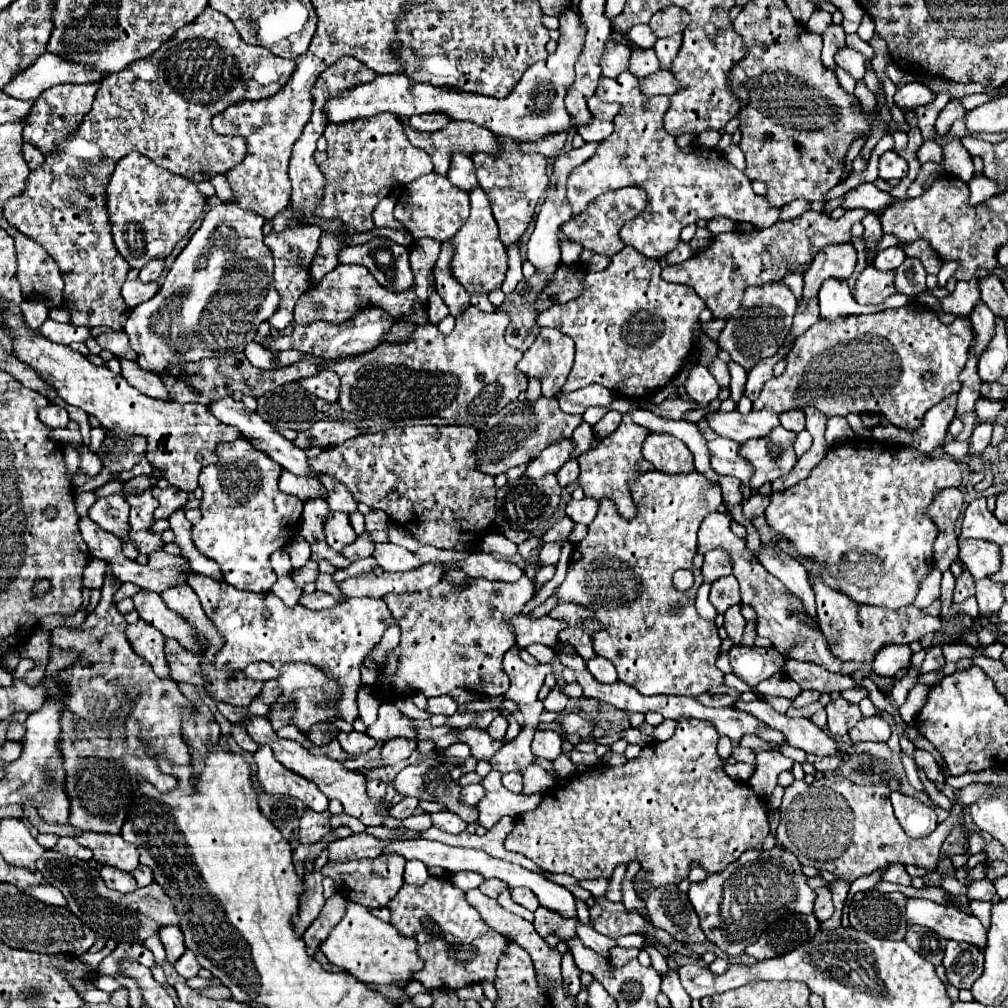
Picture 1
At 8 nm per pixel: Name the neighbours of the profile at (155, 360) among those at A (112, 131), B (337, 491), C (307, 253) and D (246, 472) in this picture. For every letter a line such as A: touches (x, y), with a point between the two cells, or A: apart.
A: touches (126, 320)
B: apart
C: touches (272, 277)
D: apart

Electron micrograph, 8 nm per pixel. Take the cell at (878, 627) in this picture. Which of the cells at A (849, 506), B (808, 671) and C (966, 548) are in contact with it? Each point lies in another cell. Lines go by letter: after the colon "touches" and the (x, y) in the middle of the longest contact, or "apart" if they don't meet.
A: touches (872, 604)
B: touches (853, 680)
C: apart

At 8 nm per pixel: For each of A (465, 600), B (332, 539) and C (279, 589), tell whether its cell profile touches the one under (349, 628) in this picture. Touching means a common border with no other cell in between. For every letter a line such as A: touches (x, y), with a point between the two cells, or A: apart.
A: touches (390, 611)
B: apart
C: touches (282, 600)

